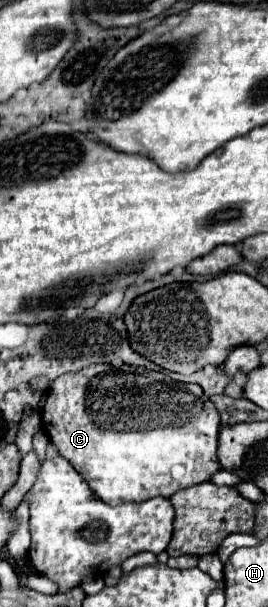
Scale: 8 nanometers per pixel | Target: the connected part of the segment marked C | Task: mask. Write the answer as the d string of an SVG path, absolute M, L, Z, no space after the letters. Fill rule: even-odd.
M88 365L78 373L64 373L58 379L54 379L46 395L48 395L46 405L42 407L42 427L44 427L44 431L48 433L50 441L56 445L58 453L82 475L82 479L88 481L94 495L108 505L122 505L126 501L146 501L146 499L152 499L152 497L170 497L180 489L186 489L186 487L192 487L196 483L208 481L212 473L220 471L220 465L218 465L218 459L216 459L216 441L218 441L218 431L220 431L218 411L216 411L214 403L204 395L204 391L198 385L178 383L178 381L172 381L170 377L166 377L164 373L148 371L144 367L124 365L122 369L116 369L112 365ZM178 411L188 411L188 413L184 417L178 417Z

